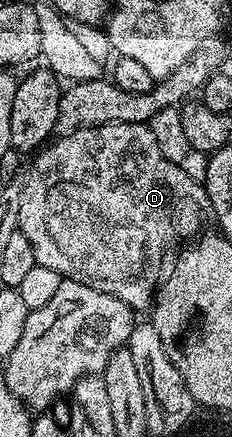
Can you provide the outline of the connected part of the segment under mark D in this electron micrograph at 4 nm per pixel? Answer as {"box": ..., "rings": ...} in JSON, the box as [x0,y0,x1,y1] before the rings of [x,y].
{"box":[17,124,211,310],"rings":[[[100,124],[94,128],[76,128],[73,132],[65,132],[59,136],[36,153],[37,161],[34,162],[33,169],[25,180],[25,189],[21,192],[21,205],[17,208],[17,220],[21,223],[18,224],[19,231],[35,246],[39,245],[44,263],[53,267],[64,279],[86,284],[103,294],[111,294],[122,300],[128,308],[140,310],[147,307],[152,302],[153,296],[155,300],[155,289],[159,284],[157,267],[161,264],[161,255],[172,244],[177,244],[180,240],[192,241],[202,231],[201,223],[205,220],[205,211],[208,213],[211,208],[204,183],[191,178],[182,168],[175,166],[175,162],[167,159],[163,150],[159,148],[159,142],[149,124]]]}

